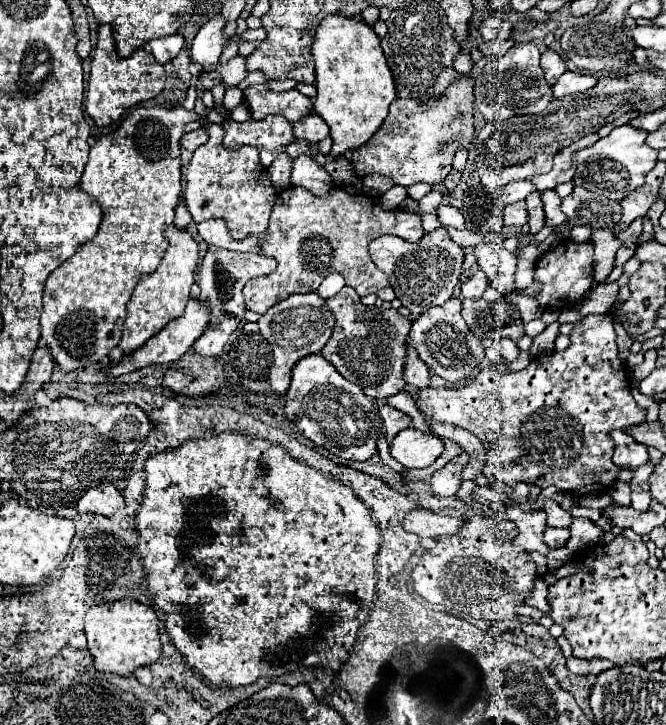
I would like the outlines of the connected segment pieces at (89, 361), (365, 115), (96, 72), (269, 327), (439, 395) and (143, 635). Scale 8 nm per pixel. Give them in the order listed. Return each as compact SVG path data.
M154 106L154 108L134 108L134 110L120 122L122 126L120 126L118 130L114 130L114 132L108 134L108 136L102 136L102 138L90 148L90 158L88 158L88 162L86 162L86 168L84 168L80 186L82 186L90 196L94 196L94 198L100 202L104 216L102 216L98 234L96 234L90 242L78 246L76 254L74 254L70 260L66 260L62 266L58 266L58 268L48 276L48 280L46 280L46 284L44 284L44 308L42 308L40 317L42 340L46 342L46 346L50 348L56 364L58 364L64 372L72 372L72 370L76 370L76 368L100 368L100 360L102 360L104 356L108 356L108 352L110 352L114 346L118 346L120 336L122 336L122 324L124 324L124 320L126 320L126 304L128 304L128 300L130 300L130 296L132 296L134 286L138 284L138 280L142 278L142 274L152 274L152 272L158 268L158 264L160 264L160 260L162 260L162 256L164 256L164 252L166 252L168 240L166 240L162 234L164 234L164 230L174 222L174 208L176 208L176 204L178 204L180 186L182 186L182 178L180 178L180 176L182 176L182 174L180 174L180 138L182 138L182 134L184 134L184 126L186 126L190 120L196 120L196 118L200 118L196 112L186 112L182 106L176 106L176 108L170 108L170 110L164 110L164 108L160 108L160 106Z
M340 16L326 18L322 26L316 30L312 56L316 62L316 88L318 88L318 94L314 98L314 112L320 118L324 118L324 122L330 126L330 138L332 138L330 156L338 158L344 156L348 150L356 150L364 146L380 130L384 118L388 116L388 106L396 98L394 78L390 74L384 52L380 48L380 38L360 18L352 18L352 20Z
M102 24L98 30L98 42L92 56L92 72L88 80L88 92L86 92L86 112L98 126L110 126L114 124L128 108L150 100L158 96L164 88L166 72L164 66L158 64L150 52L144 48L136 50L130 58L120 58L114 50L114 38L112 38L112 26Z
M316 292L308 294L294 294L276 306L272 306L258 322L260 334L268 340L268 344L274 350L274 368L270 370L270 386L276 392L286 392L290 386L292 368L298 360L302 360L308 354L318 354L330 340L332 330L336 326L336 318L332 310L326 306L324 298Z
M590 314L582 322L576 322L570 334L572 346L568 350L538 354L532 358L528 368L504 376L492 370L482 370L472 384L464 388L428 386L418 390L418 408L434 422L470 430L484 444L488 450L484 476L488 480L494 474L510 488L524 482L528 486L538 486L540 490L556 486L562 492L572 492L575 496L604 492L616 482L616 472L620 470L612 462L612 438L608 434L614 428L622 428L622 424L638 424L646 418L646 412L630 394L626 366L618 360L616 332L612 324L610 316Z
M122 598L112 604L92 606L86 612L86 636L88 650L94 656L94 664L100 672L128 676L138 666L150 666L160 658L158 616L150 606L140 604L134 598Z

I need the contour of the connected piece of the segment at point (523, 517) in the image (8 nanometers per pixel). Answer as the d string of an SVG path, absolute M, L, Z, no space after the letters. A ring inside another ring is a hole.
M508 506L508 518L520 530L514 540L518 546L522 546L526 552L540 552L540 554L546 554L550 550L542 542L542 534L546 530L546 514L544 512L528 514L528 512L520 510L518 506Z

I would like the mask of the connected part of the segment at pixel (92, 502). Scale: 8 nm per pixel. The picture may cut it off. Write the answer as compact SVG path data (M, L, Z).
M100 482L98 486L94 486L82 494L82 498L76 502L74 508L78 512L112 516L122 506L124 506L122 494L110 482Z

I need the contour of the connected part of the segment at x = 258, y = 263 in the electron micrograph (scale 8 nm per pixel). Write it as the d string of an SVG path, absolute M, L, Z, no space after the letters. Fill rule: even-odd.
M210 246L202 266L200 266L200 300L208 306L210 310L210 320L208 320L208 328L202 332L202 336L196 340L194 350L202 356L214 356L218 358L222 354L222 348L226 344L226 340L230 338L230 334L238 328L238 324L244 318L246 306L244 306L244 296L242 296L242 288L244 284L252 278L252 276L264 276L270 274L276 268L276 260L274 258L264 258L260 254L242 254L242 252L232 252L232 250L224 250L224 248L216 248Z

